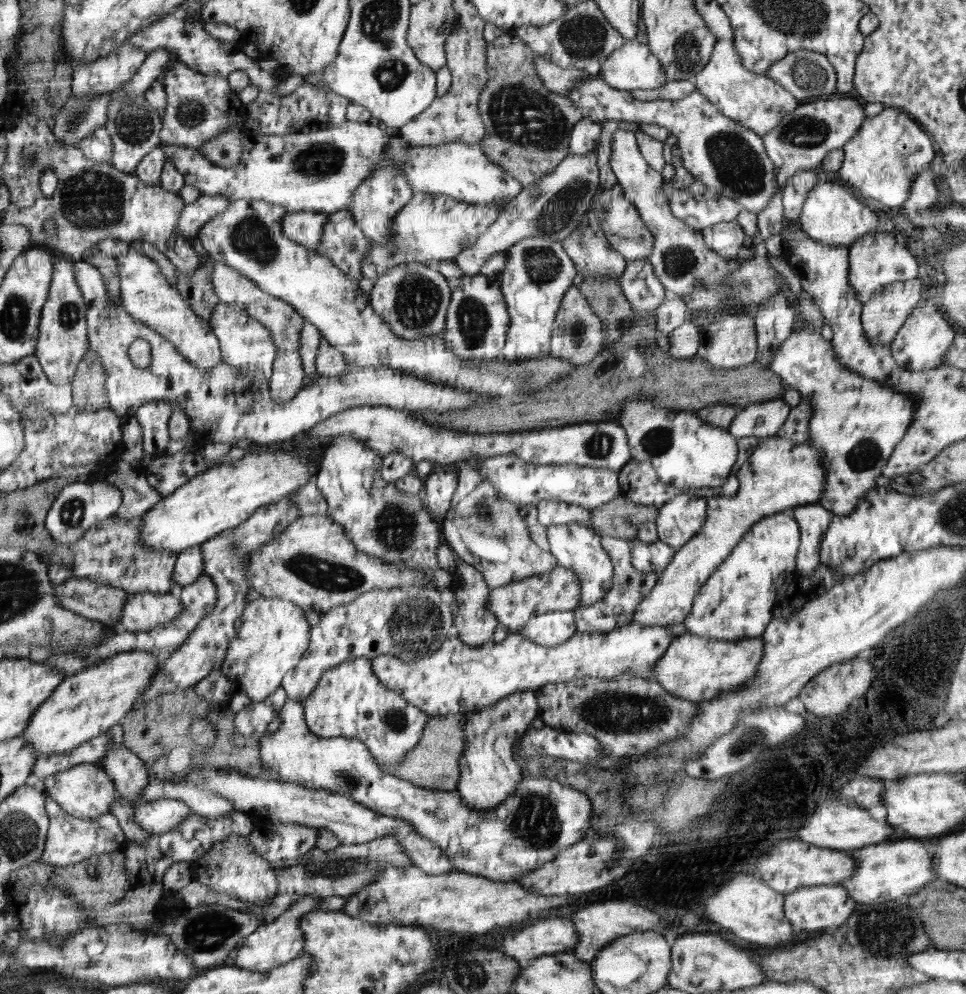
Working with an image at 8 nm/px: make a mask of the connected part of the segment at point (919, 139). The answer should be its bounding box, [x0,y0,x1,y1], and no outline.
[838,107,936,210]

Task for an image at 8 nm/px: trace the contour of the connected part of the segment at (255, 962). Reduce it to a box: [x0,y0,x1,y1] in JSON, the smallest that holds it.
[229,896,321,972]

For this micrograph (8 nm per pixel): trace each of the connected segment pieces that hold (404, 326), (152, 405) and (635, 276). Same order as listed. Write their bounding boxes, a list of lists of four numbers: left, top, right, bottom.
[[369,262,451,340],[135,401,172,458],[620,259,666,313]]

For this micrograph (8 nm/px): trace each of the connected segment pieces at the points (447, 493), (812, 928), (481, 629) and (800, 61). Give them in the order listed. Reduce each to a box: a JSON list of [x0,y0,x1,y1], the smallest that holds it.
[[422,468,458,523],[785,886,858,934],[453,555,498,647],[765,49,837,100]]

